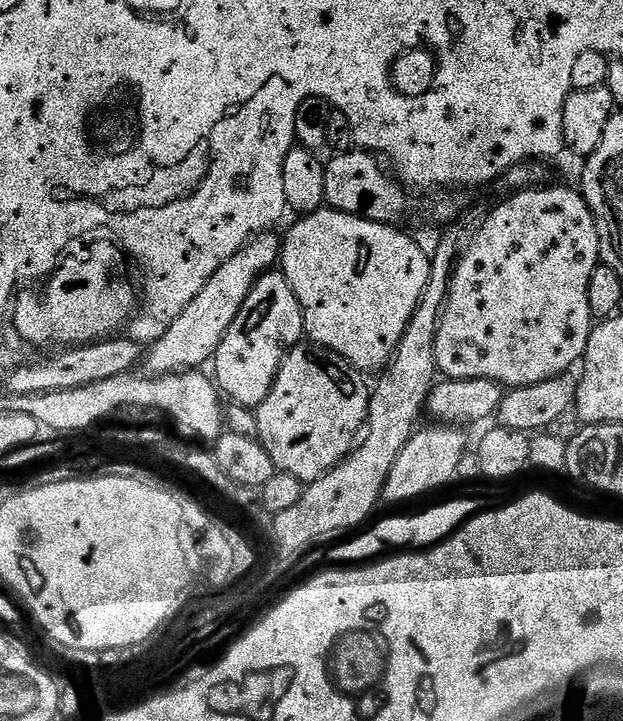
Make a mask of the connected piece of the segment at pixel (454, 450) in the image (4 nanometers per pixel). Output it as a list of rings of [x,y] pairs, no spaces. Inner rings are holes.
[[[437,423],[436,428],[421,427],[406,442],[402,454],[390,466],[390,474],[384,483],[383,499],[389,500],[395,506],[404,506],[415,502],[445,486],[451,485],[457,479],[456,471],[464,460],[464,451],[468,448],[468,440],[461,429]]]

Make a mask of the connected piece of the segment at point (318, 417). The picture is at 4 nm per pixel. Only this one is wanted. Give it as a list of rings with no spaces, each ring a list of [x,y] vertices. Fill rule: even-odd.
[[[301,342],[289,350],[272,389],[254,410],[258,439],[279,471],[311,482],[346,459],[368,418],[370,384],[364,380],[365,373],[319,344]]]

